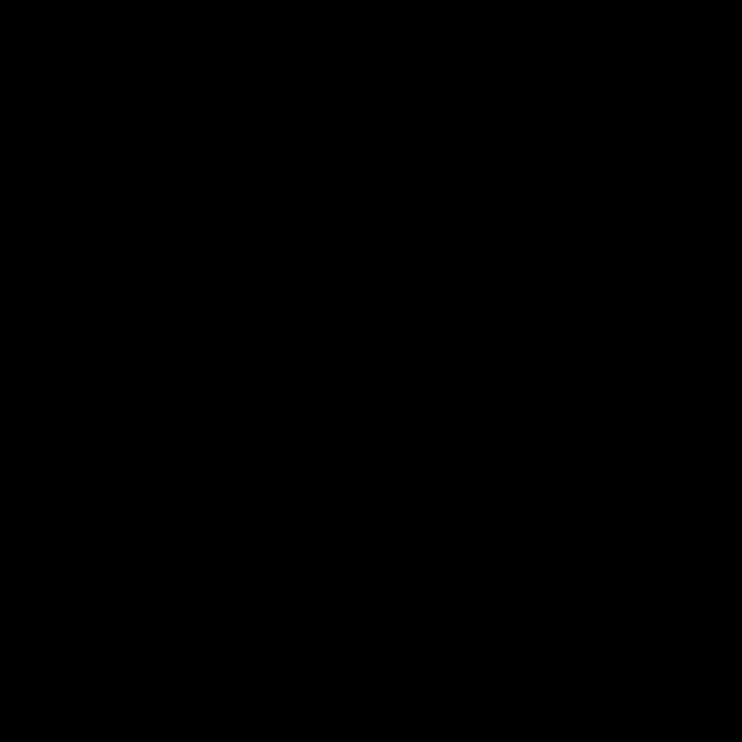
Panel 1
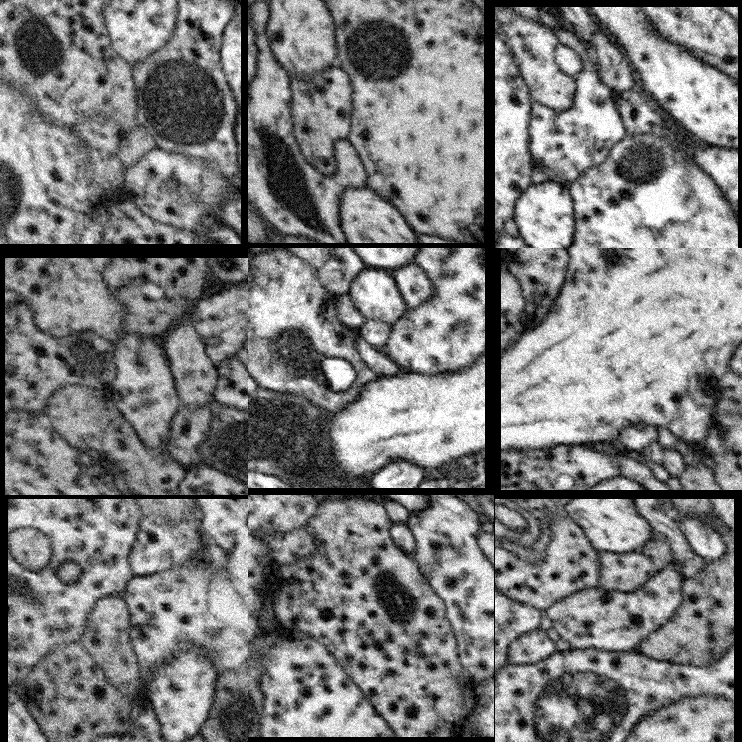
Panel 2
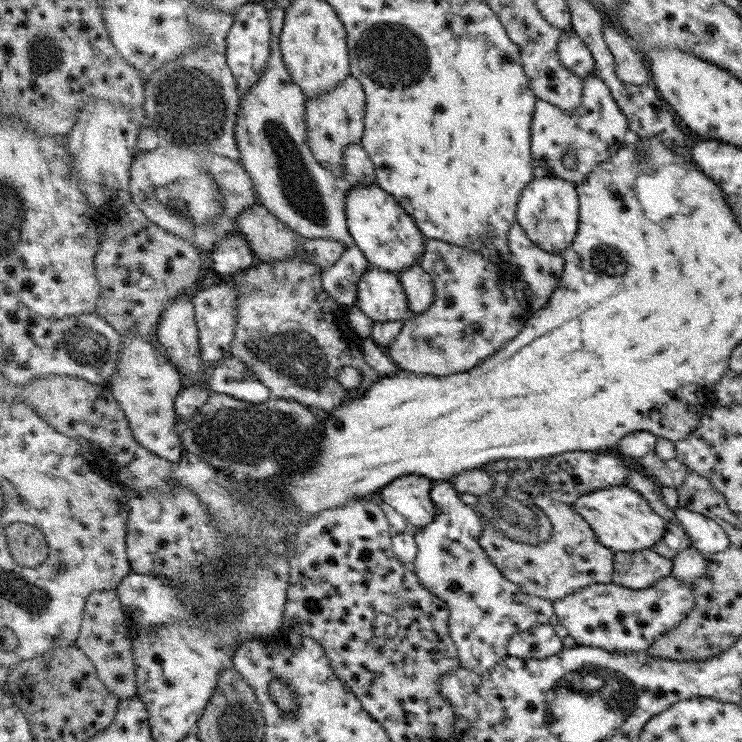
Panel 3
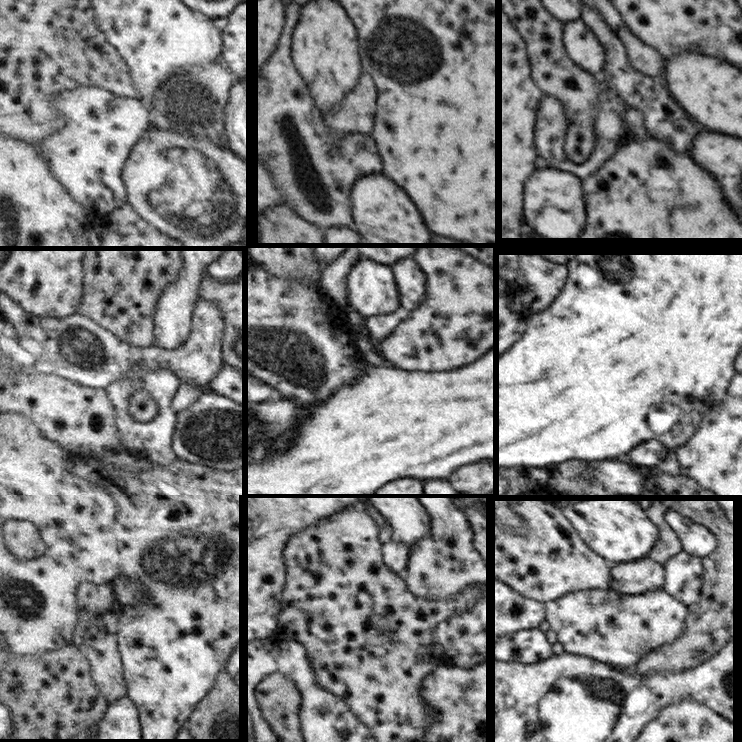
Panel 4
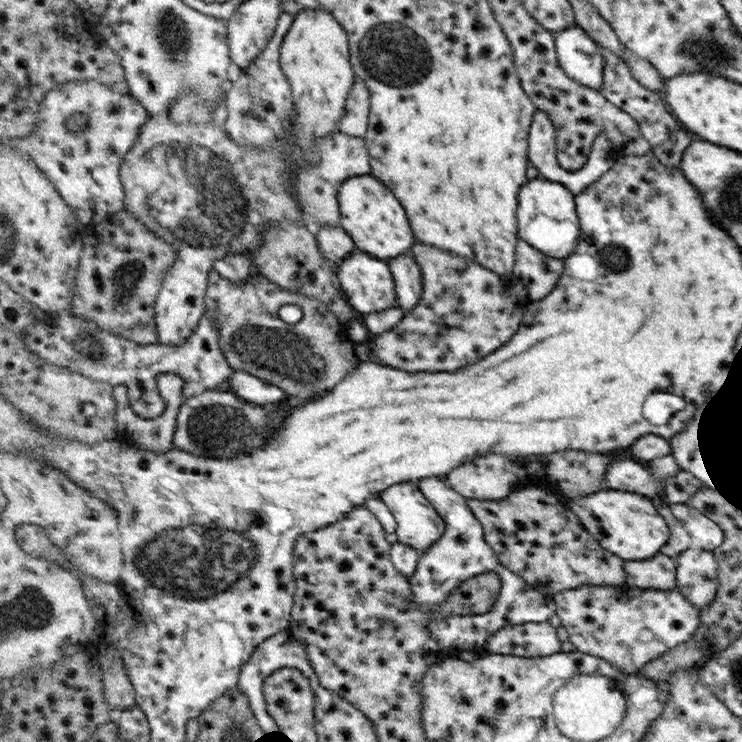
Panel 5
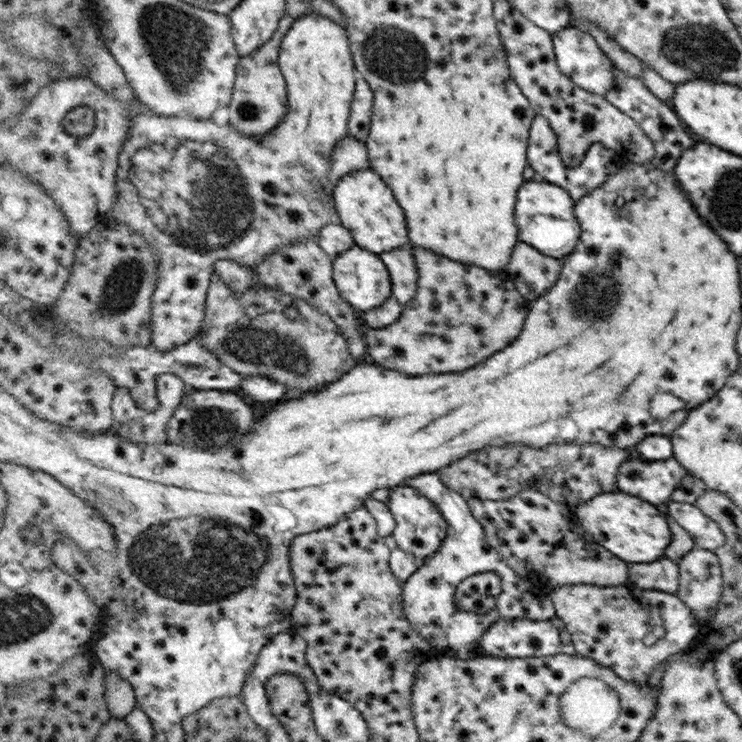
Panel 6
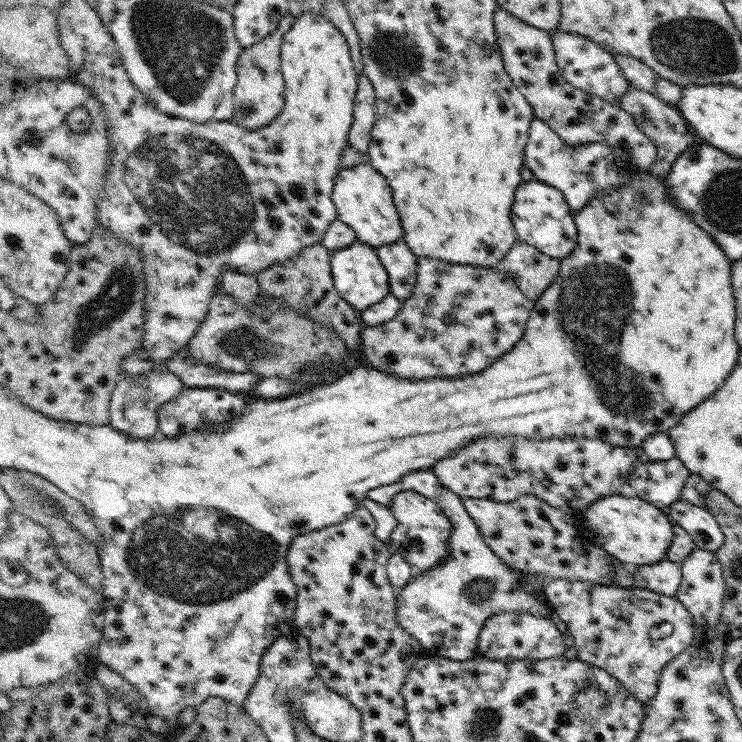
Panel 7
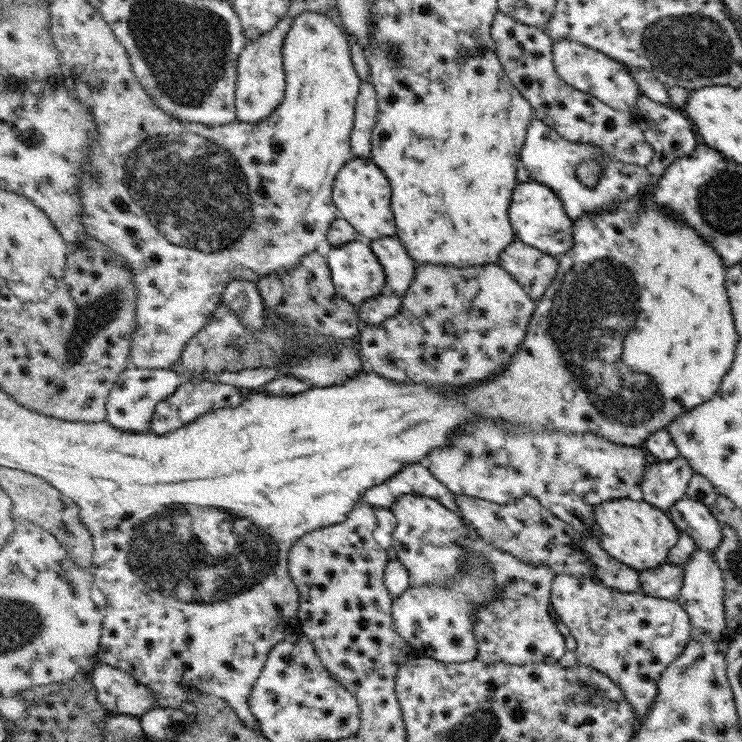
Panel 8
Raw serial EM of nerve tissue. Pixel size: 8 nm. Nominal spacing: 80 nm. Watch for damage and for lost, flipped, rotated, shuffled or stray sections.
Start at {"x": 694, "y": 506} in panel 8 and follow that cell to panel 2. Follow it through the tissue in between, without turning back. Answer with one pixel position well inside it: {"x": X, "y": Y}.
{"x": 707, "y": 543}

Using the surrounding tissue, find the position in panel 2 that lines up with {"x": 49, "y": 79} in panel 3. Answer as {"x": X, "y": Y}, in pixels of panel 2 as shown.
{"x": 43, "y": 75}

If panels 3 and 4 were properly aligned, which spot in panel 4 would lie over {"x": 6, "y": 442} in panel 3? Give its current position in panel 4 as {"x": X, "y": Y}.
{"x": 0, "y": 445}

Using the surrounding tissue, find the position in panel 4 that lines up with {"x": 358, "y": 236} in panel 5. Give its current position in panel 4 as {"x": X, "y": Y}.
{"x": 368, "y": 231}

